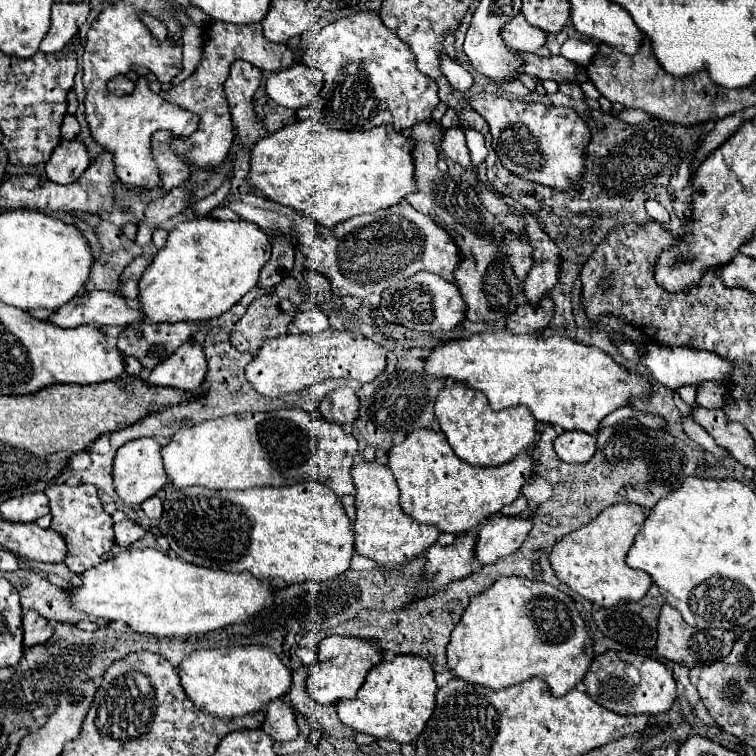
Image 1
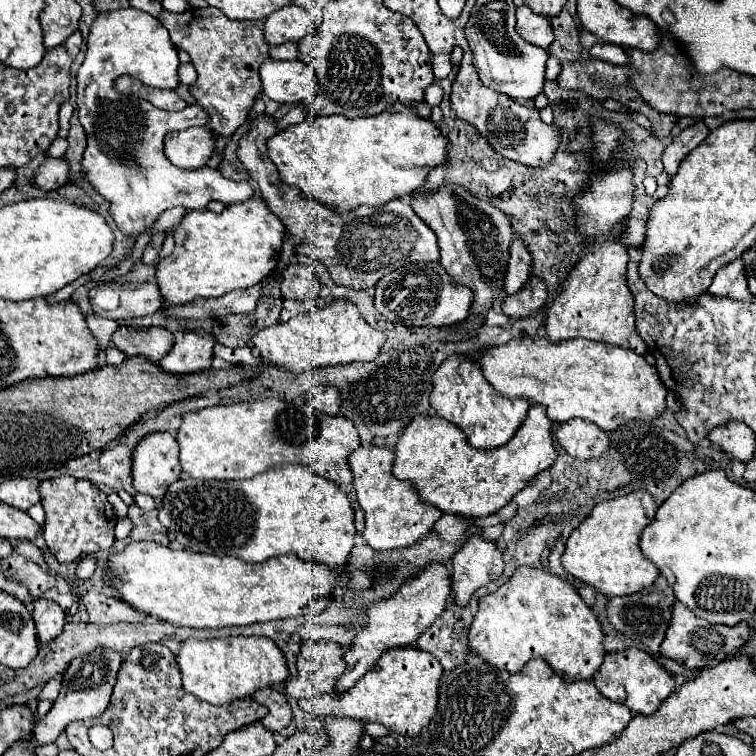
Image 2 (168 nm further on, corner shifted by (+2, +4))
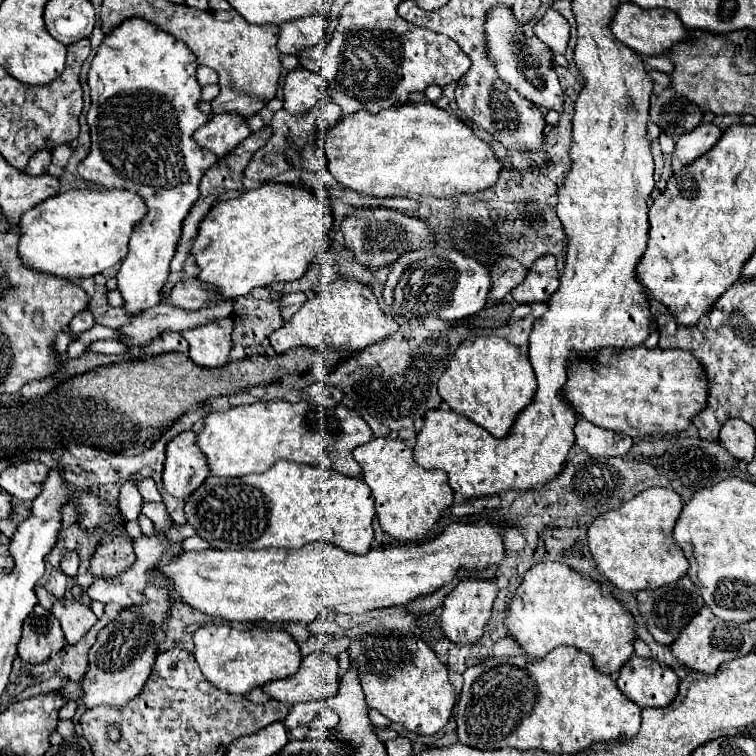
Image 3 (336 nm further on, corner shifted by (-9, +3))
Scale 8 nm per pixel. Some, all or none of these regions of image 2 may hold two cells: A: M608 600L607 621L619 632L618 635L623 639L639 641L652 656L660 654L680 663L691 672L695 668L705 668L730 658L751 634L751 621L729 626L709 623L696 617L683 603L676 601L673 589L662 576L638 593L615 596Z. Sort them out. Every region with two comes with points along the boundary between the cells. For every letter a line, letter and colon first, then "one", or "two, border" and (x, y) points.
A: two, border (675, 599), (671, 605), (667, 630), (660, 642), (660, 653)

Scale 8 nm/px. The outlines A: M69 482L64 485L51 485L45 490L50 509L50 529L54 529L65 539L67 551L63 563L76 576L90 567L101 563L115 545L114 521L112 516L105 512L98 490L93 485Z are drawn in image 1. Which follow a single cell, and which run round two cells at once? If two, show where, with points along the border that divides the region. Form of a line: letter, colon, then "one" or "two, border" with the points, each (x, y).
A: one

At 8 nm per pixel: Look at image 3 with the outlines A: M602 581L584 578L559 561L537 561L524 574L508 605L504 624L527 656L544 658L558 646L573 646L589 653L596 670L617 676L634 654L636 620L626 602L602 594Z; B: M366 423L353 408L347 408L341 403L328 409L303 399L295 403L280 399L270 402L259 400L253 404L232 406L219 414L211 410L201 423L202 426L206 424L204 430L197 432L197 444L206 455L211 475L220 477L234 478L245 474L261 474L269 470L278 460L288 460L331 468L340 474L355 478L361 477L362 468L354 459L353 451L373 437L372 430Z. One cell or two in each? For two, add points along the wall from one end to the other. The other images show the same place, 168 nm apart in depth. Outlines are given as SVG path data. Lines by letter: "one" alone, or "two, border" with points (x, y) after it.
A: one
B: one

